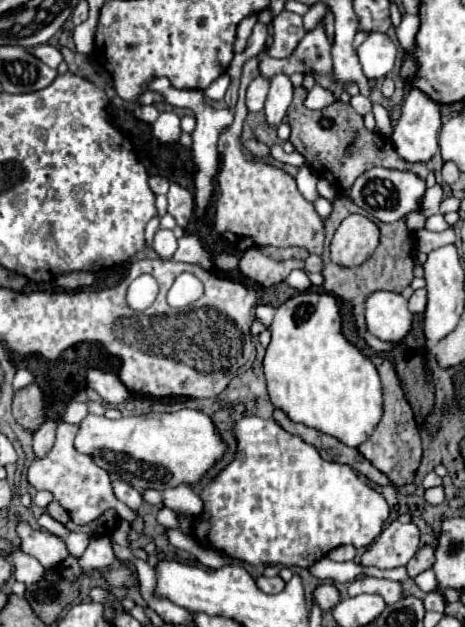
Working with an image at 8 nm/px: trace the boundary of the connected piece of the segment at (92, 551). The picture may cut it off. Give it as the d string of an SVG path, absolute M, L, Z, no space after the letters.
M94 536L86 548L86 552L80 556L80 568L82 570L104 570L112 566L116 560L114 548L108 536Z

